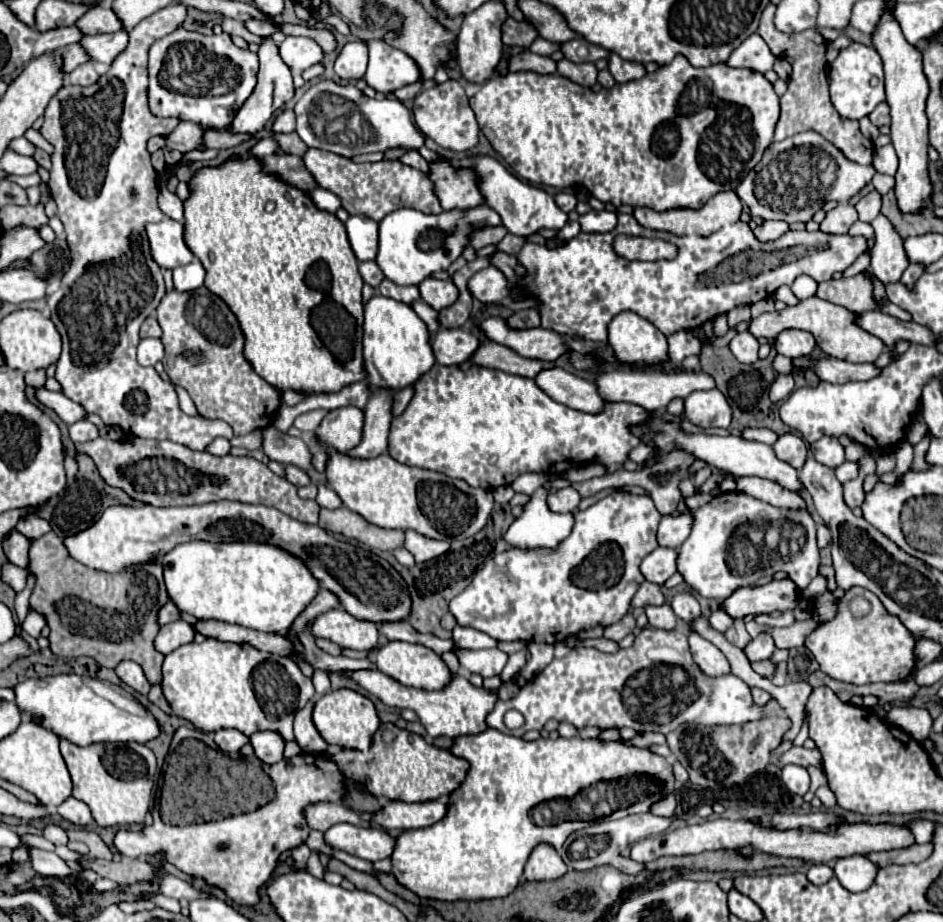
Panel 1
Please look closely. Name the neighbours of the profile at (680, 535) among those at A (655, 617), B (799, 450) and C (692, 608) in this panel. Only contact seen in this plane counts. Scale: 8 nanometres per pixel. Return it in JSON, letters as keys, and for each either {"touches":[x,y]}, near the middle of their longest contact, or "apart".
{"A":"apart","B":"apart","C":"apart"}

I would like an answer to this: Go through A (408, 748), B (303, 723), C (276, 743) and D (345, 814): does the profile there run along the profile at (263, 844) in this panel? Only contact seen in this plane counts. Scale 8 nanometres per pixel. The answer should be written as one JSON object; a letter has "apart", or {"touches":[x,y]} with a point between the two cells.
{"A":{"touches":[337,764]},"B":{"touches":[316,753]},"C":{"touches":[276,761]},"D":{"touches":[314,803]}}

